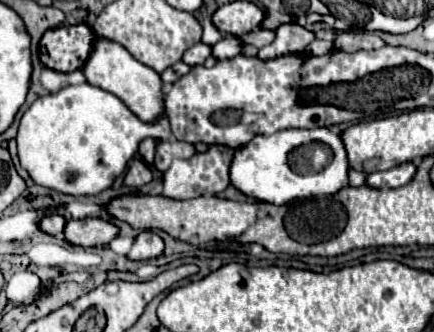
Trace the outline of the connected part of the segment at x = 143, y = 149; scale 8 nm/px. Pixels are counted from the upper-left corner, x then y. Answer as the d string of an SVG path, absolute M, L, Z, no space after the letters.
M148 137L148 139L144 139L144 141L140 143L140 147L138 147L138 153L142 155L142 159L144 159L148 165L154 163L154 153L156 153L156 145L158 145L158 143L160 143L160 139Z

